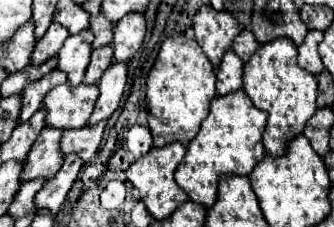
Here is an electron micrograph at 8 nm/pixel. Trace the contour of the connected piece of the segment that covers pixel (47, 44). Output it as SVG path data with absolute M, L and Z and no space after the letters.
M53 21L51 27L49 27L49 31L37 41L35 51L33 51L33 55L31 55L31 63L33 63L33 65L45 63L49 57L53 57L53 55L61 49L61 45L63 45L63 41L65 41L67 37L69 37L69 31L67 31L63 25L57 25L57 23Z

